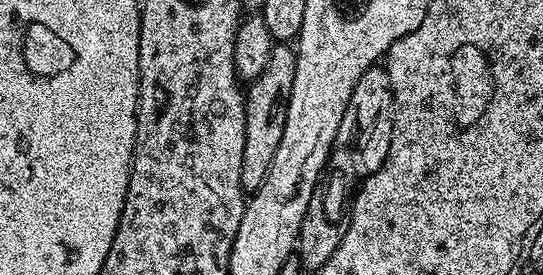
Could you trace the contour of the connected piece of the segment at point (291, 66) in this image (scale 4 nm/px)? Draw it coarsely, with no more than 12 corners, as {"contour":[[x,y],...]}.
{"contour":[[272,46],[246,88],[244,192],[265,181],[277,153],[294,46]]}

